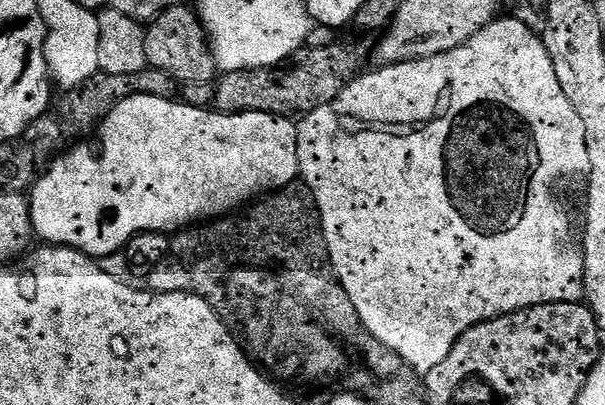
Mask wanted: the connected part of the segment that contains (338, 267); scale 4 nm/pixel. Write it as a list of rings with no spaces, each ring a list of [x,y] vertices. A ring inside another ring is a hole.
[[[496,17],[489,26],[481,29],[481,33],[469,37],[469,41],[465,41],[465,45],[461,45],[457,49],[449,49],[449,53],[441,53],[408,63],[389,63],[380,66],[378,68],[380,71],[368,70],[353,80],[336,99],[329,101],[329,105],[321,105],[321,109],[313,109],[311,116],[302,120],[303,127],[301,123],[298,128],[299,174],[305,186],[313,192],[319,206],[319,216],[323,222],[323,236],[327,242],[331,263],[335,267],[335,275],[348,293],[350,300],[353,301],[353,306],[357,309],[357,314],[364,323],[365,329],[373,337],[377,337],[382,345],[388,346],[393,353],[399,354],[422,377],[426,377],[433,369],[437,369],[437,365],[441,365],[441,361],[445,361],[445,357],[449,357],[457,340],[469,328],[475,327],[478,323],[483,323],[487,319],[496,319],[499,315],[508,315],[511,311],[536,307],[542,303],[577,303],[584,298],[583,252],[577,246],[576,240],[574,243],[573,240],[567,239],[567,211],[559,204],[559,195],[555,192],[555,182],[558,181],[559,175],[567,175],[570,171],[580,171],[580,173],[587,171],[589,153],[585,145],[585,125],[581,125],[581,117],[577,117],[577,109],[573,109],[573,105],[569,105],[569,97],[565,97],[565,89],[561,89],[561,81],[557,81],[557,69],[545,49],[542,38],[536,32],[534,35],[521,20],[503,18]]]

